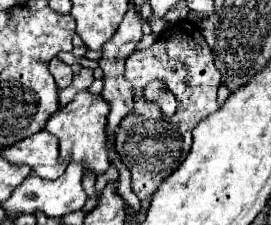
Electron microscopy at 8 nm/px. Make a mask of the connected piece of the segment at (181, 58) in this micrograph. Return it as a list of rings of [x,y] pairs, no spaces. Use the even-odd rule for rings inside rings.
[[[180,20],[178,28],[168,28],[148,50],[138,50],[126,60],[124,78],[134,88],[134,110],[116,128],[116,152],[120,154],[126,168],[132,172],[132,190],[140,200],[150,198],[160,182],[168,178],[188,156],[192,146],[192,130],[220,106],[216,102],[216,92],[220,86],[220,72],[216,72],[212,52],[198,28],[190,20]],[[150,80],[166,80],[168,88],[178,98],[176,114],[164,116],[156,106],[142,100],[142,90]]]

